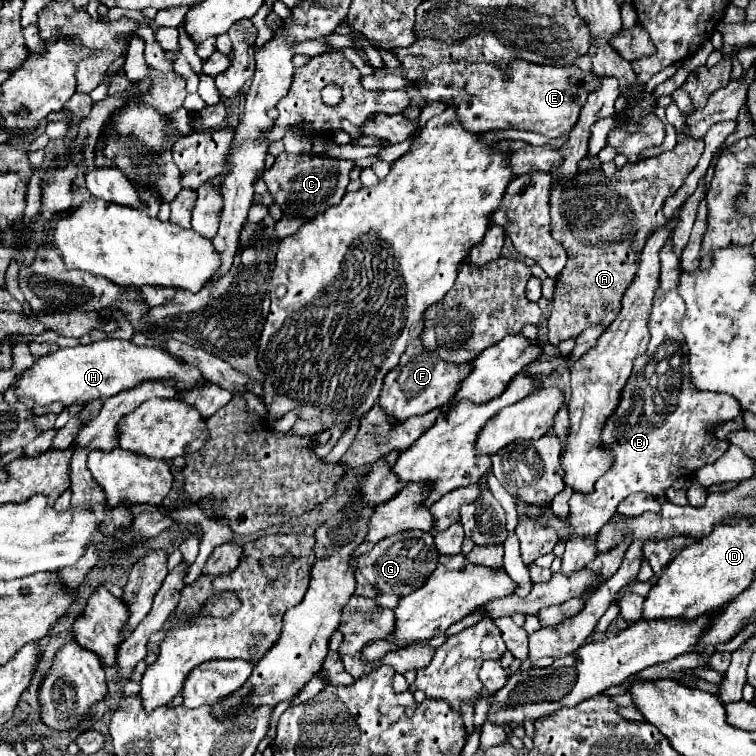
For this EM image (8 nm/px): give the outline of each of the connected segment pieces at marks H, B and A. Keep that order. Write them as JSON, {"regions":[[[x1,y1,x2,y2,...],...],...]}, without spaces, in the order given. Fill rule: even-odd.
{"regions":[[[107,338,91,344,79,344,75,348,59,348,57,352,35,358,33,366,19,374,13,384,13,392,19,400,31,400,41,406,51,402,71,406,85,404,89,400,107,400,145,380,175,380,177,390,187,390,201,384,203,376,195,366,179,362,165,350]],[[667,240,667,244,661,250,661,278,659,278,659,288,655,292,651,318,649,318,649,332,651,332,649,348,645,354,641,354,635,360,631,378,625,384,625,390,621,394,621,402,619,402,615,414,611,414,611,418,603,426,603,440,611,442,607,446,611,446,615,450,615,462,597,480,595,490,591,494,575,492,569,500,569,512,571,512,569,522,571,522,573,534,567,540,561,574,573,574,575,570,583,570,597,556,595,534,615,514,615,510,623,498,627,498,629,494,635,494,635,492,647,492,655,498,665,496,665,490,677,478,693,476,697,468,701,468,705,464,713,464,715,460,719,460,723,456,723,452,729,446,729,442,717,440,713,434,709,434,707,426,713,422,719,422,719,420,729,420,729,416,731,416,731,420,737,418,741,414,741,408,739,408,739,402,735,402,735,398,731,398,727,394,701,392,701,390,695,390,695,386,691,386,691,372,687,366,687,342,683,342,683,334,679,332,679,322,683,320,683,310,685,310,683,298,679,298,679,292,677,292,677,282,679,282,681,272,683,272,681,254,677,254,673,248,673,242]],[[677,138,677,146,671,152,635,164,643,166,643,180,633,164,625,164,621,172,605,178,599,170,599,160,587,156,579,164,577,178,551,186,551,232,567,252,567,266,557,278,553,312,549,316,549,342,553,346,577,338,591,326,607,326,615,320,623,292,637,274,639,254,647,238,667,224,661,212,663,200,683,186,701,154,703,140,691,142,691,138],[571,200,575,200,573,206],[621,226,633,226,633,232,625,240,617,238]]]}

